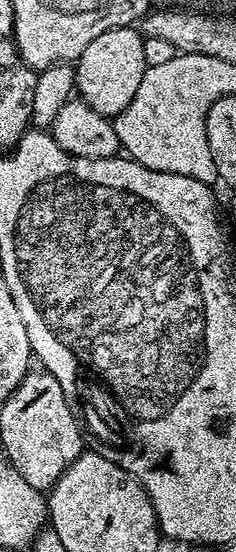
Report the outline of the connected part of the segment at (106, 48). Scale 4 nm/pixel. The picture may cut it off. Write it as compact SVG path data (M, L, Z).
M125 27L111 29L98 35L82 51L80 58L74 63L76 70L76 88L79 100L85 101L94 111L103 117L114 119L134 99L134 91L138 91L138 83L142 83L144 70L148 68L142 55L144 38L135 28Z

